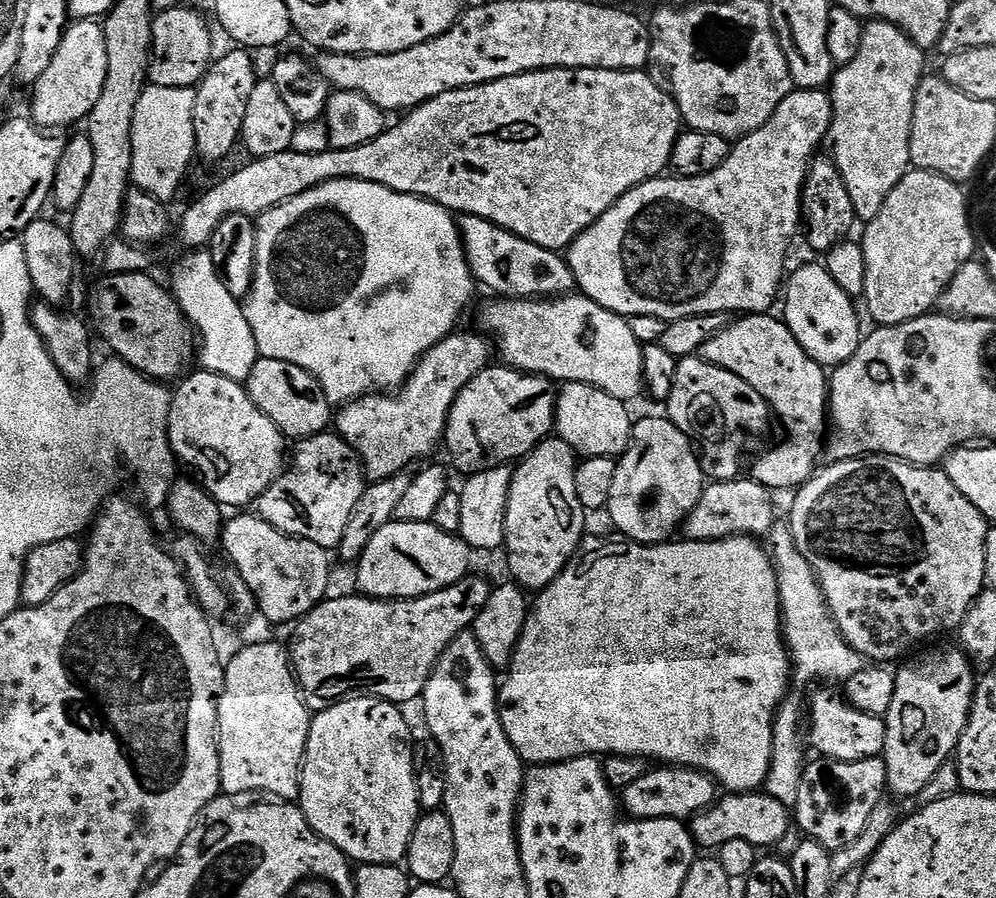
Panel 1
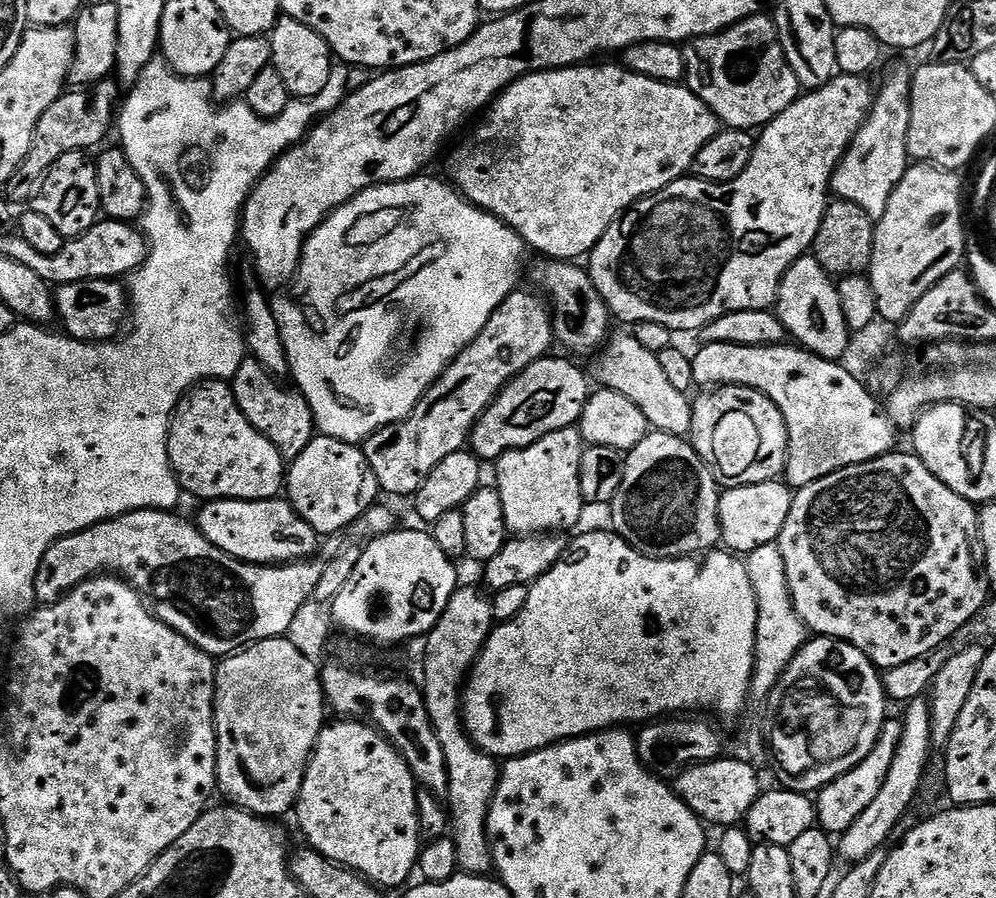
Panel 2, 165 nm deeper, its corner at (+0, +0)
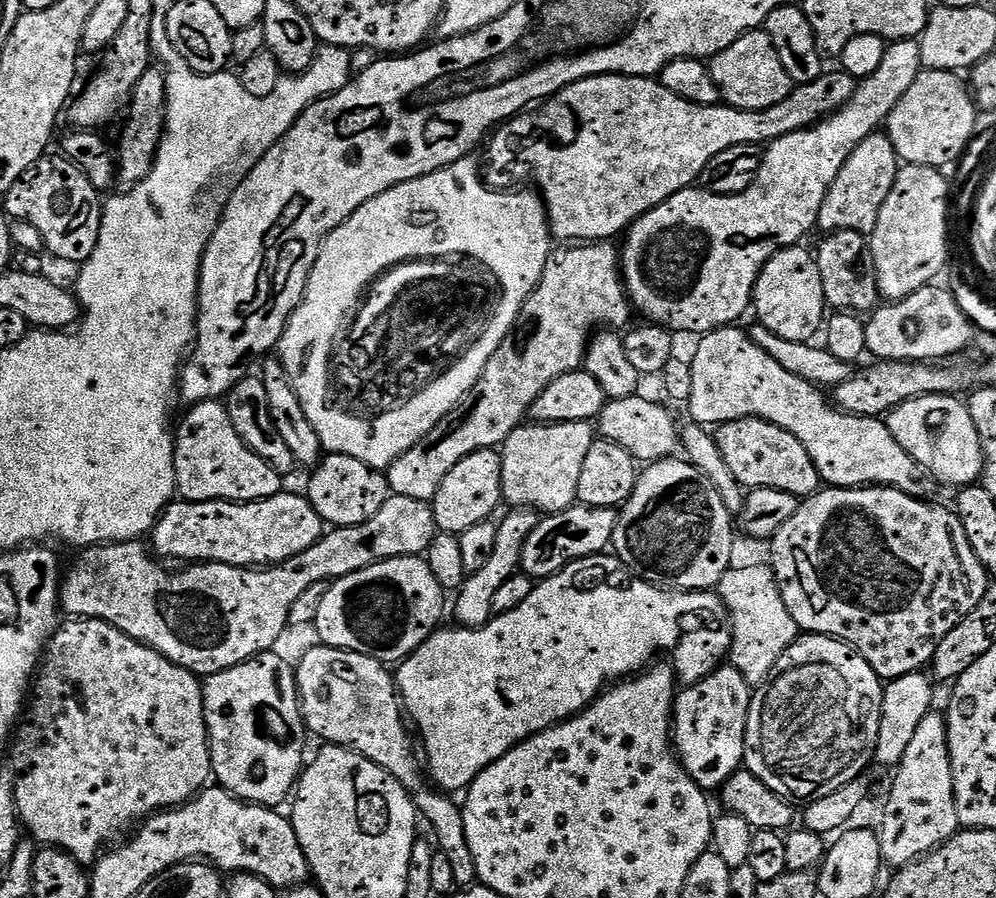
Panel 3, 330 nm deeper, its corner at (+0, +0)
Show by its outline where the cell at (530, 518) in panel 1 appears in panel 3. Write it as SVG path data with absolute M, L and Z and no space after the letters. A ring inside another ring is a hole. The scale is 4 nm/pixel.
M586 420L561 424L521 424L504 439L499 449L503 503L512 508L531 508L540 514L565 512L573 507L577 503L582 462L586 462L586 453L593 439L593 425Z

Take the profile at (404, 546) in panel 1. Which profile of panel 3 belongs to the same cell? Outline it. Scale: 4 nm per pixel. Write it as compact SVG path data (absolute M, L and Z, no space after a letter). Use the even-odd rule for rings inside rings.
M399 556L335 581L318 606L315 625L323 647L344 648L396 666L441 627L444 599L444 587L434 578L427 559Z

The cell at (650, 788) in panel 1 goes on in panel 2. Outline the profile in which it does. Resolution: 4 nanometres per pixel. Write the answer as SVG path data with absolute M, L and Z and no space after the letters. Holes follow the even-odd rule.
M747 759L711 760L705 764L699 764L693 768L687 768L682 775L676 777L674 781L674 791L682 802L700 819L705 825L717 824L717 829L723 830L747 821L750 806L762 791L760 785L760 775L753 764L749 764Z

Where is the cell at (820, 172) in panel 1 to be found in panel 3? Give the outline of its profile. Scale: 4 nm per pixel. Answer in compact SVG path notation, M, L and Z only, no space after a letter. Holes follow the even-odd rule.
M842 230L823 237L820 249L815 249L818 274L822 278L824 303L832 310L847 310L852 314L868 314L881 303L878 274L874 270L874 254L869 237L863 232Z

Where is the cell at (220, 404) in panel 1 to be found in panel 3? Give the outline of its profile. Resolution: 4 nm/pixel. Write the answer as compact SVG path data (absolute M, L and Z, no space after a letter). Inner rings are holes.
M203 400L187 409L188 413L180 420L180 429L174 432L176 449L174 450L174 470L176 471L176 491L185 501L206 502L207 500L230 500L247 502L250 500L265 500L277 496L282 490L281 473L270 466L242 438L238 438L238 430L234 430L234 422L230 422L227 407L220 400Z

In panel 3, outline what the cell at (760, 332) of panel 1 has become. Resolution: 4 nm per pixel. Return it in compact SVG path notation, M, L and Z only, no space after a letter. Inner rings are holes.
M740 326L716 328L713 332L705 332L699 337L700 345L696 353L690 356L692 373L694 374L694 390L690 390L690 398L686 408L691 419L701 426L719 426L731 420L742 418L758 418L770 422L774 426L782 426L802 446L806 446L806 454L814 462L821 481L834 488L862 488L865 486L883 486L897 488L911 496L931 497L934 481L928 471L890 434L887 423L875 416L852 416L849 412L841 412L839 408L830 406L827 395L817 385L798 378L798 374L790 374L790 370L782 370L766 350L759 348L752 341L751 335Z

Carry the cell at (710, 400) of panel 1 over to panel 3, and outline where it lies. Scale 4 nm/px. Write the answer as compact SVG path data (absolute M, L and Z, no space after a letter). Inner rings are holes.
M751 416L719 425L714 435L722 458L726 458L726 466L730 466L730 474L734 474L745 489L777 488L798 498L807 498L820 491L822 481L810 454L806 454L806 446L802 446L794 434L782 430L782 426Z

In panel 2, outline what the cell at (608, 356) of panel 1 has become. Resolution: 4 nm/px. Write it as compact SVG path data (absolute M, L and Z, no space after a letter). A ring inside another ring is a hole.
M630 334L615 336L603 345L599 353L600 361L596 364L599 383L618 394L626 394L626 398L630 398L630 402L646 414L649 425L655 431L687 437L692 431L692 400L685 393L674 390L673 384L666 379L657 353L646 350Z

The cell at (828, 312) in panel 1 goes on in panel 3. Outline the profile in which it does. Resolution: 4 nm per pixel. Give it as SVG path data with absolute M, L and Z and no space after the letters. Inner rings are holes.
M804 246L784 248L774 254L774 258L766 262L756 280L754 312L755 308L755 319L766 326L766 330L774 330L774 334L788 339L789 342L807 344L815 341L816 331L819 328L821 331L826 320L822 278L818 274L815 255L811 251L807 252Z

